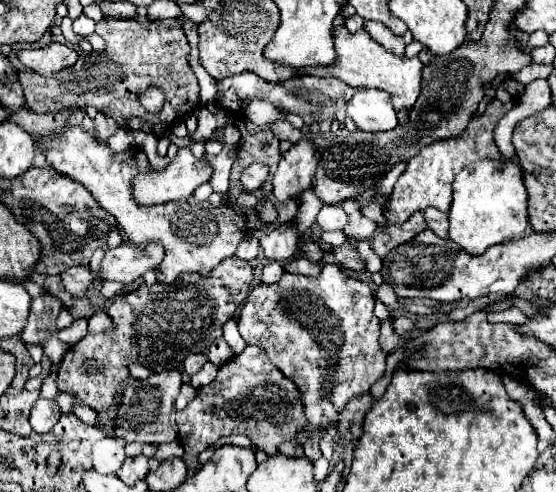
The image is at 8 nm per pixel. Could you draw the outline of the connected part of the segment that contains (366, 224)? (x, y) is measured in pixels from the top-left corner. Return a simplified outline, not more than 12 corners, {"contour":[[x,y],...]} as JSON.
{"contour":[[344,201],[348,213],[350,241],[366,241],[376,231],[376,223],[360,213],[356,201]]}

